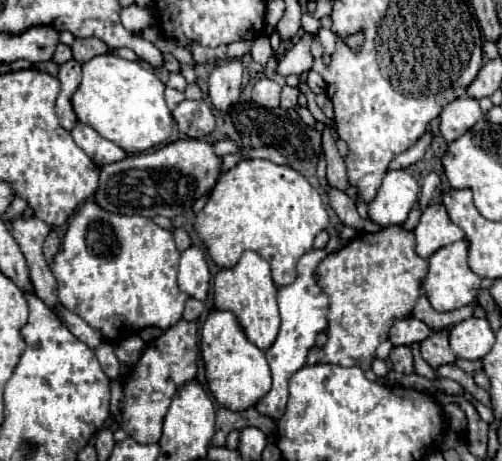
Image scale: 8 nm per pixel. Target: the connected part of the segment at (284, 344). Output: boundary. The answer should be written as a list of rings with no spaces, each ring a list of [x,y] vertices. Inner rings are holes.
[[[310,250],[306,252],[300,260],[298,260],[298,268],[296,268],[296,280],[290,284],[290,286],[282,286],[278,288],[278,308],[280,308],[280,318],[282,318],[282,324],[280,324],[280,332],[278,332],[278,338],[274,340],[274,344],[266,350],[266,360],[270,364],[270,370],[272,370],[272,388],[270,392],[260,398],[256,402],[256,410],[262,414],[262,416],[268,416],[268,418],[274,418],[278,420],[284,410],[286,410],[286,400],[288,400],[288,382],[290,382],[290,376],[302,368],[306,364],[306,354],[308,350],[314,346],[314,340],[316,340],[316,334],[320,330],[324,330],[328,326],[326,322],[326,310],[328,310],[328,298],[326,294],[320,290],[318,286],[318,280],[314,276],[316,272],[316,266],[318,262],[326,256],[324,250]]]

